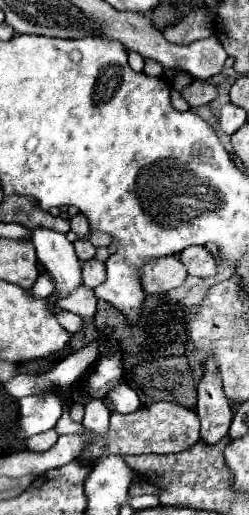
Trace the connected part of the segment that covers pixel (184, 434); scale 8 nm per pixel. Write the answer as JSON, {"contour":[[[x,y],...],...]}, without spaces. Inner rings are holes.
{"contour":[[[157,402],[147,408],[139,408],[137,412],[131,414],[119,414],[111,412],[109,432],[107,436],[99,436],[91,442],[89,448],[83,450],[81,458],[83,460],[93,460],[97,456],[109,456],[109,454],[175,454],[185,448],[191,448],[199,436],[199,416],[173,402]]]}

